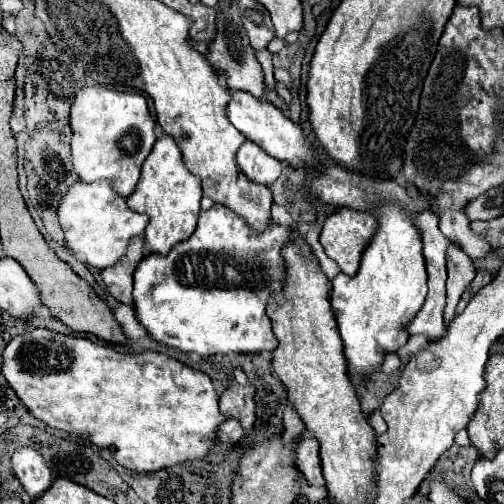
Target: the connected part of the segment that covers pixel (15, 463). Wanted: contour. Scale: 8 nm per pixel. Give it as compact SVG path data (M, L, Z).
M20 447L12 455L12 469L14 475L20 479L22 487L26 489L26 493L34 499L40 493L44 493L44 489L48 489L52 483L52 475L46 467L44 457L32 447Z

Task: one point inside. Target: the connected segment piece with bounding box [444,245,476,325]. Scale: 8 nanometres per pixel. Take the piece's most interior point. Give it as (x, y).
(461, 271)

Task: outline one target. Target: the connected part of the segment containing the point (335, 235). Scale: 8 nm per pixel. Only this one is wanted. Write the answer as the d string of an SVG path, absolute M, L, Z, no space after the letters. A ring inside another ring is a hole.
M342 207L332 213L322 227L320 243L330 259L334 259L342 273L356 275L362 253L378 231L378 221L372 213Z

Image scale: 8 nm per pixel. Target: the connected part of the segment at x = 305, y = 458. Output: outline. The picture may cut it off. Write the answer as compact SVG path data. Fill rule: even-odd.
M302 435L298 441L298 469L304 473L310 485L324 485L320 443L312 435Z

